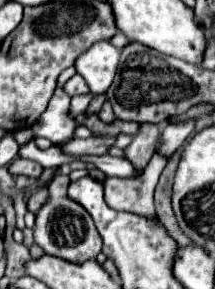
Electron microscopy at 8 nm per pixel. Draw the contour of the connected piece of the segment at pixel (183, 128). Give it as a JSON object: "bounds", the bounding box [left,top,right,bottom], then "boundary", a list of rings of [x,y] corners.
{"bounds":[158,122,194,160],"boundary":[[[192,122],[168,124],[160,132],[160,148],[158,148],[158,154],[164,156],[166,160],[170,160],[174,156],[174,152],[182,146],[182,142],[192,134],[192,130],[194,130],[194,124]]]}

